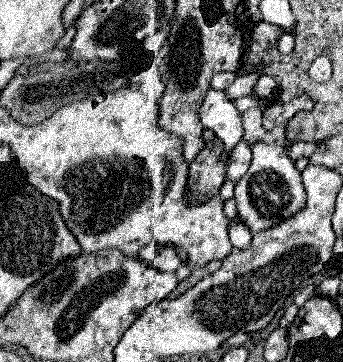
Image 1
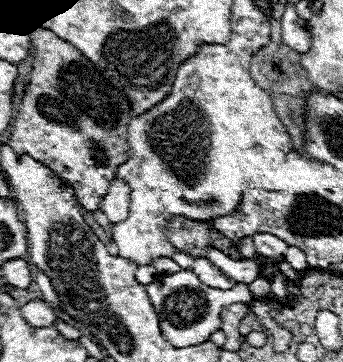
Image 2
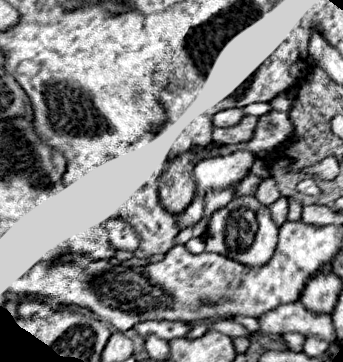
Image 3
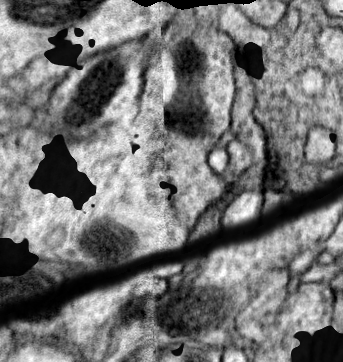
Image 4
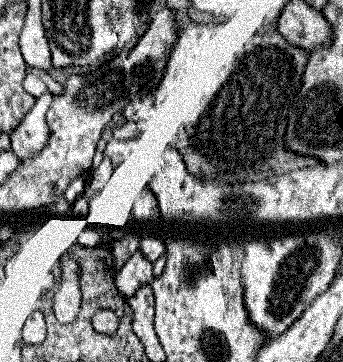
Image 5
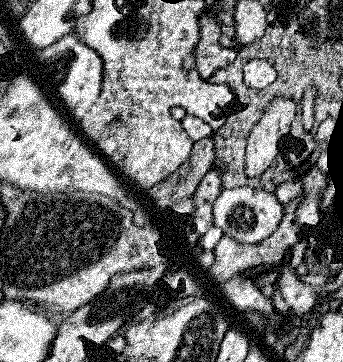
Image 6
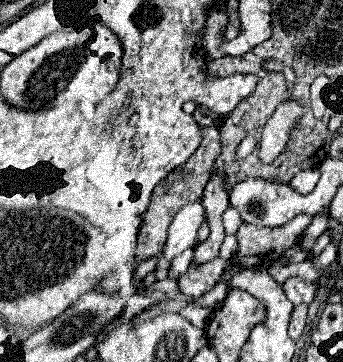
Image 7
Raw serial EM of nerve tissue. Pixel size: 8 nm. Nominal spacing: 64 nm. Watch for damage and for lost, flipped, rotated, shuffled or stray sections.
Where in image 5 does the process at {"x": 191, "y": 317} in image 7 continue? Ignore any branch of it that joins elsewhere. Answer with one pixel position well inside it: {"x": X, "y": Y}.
{"x": 53, "y": 87}

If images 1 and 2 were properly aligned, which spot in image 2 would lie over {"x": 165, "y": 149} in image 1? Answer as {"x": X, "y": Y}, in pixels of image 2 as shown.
{"x": 227, "y": 201}

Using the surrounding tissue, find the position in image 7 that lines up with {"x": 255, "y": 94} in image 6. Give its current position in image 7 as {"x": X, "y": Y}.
{"x": 266, "y": 88}

